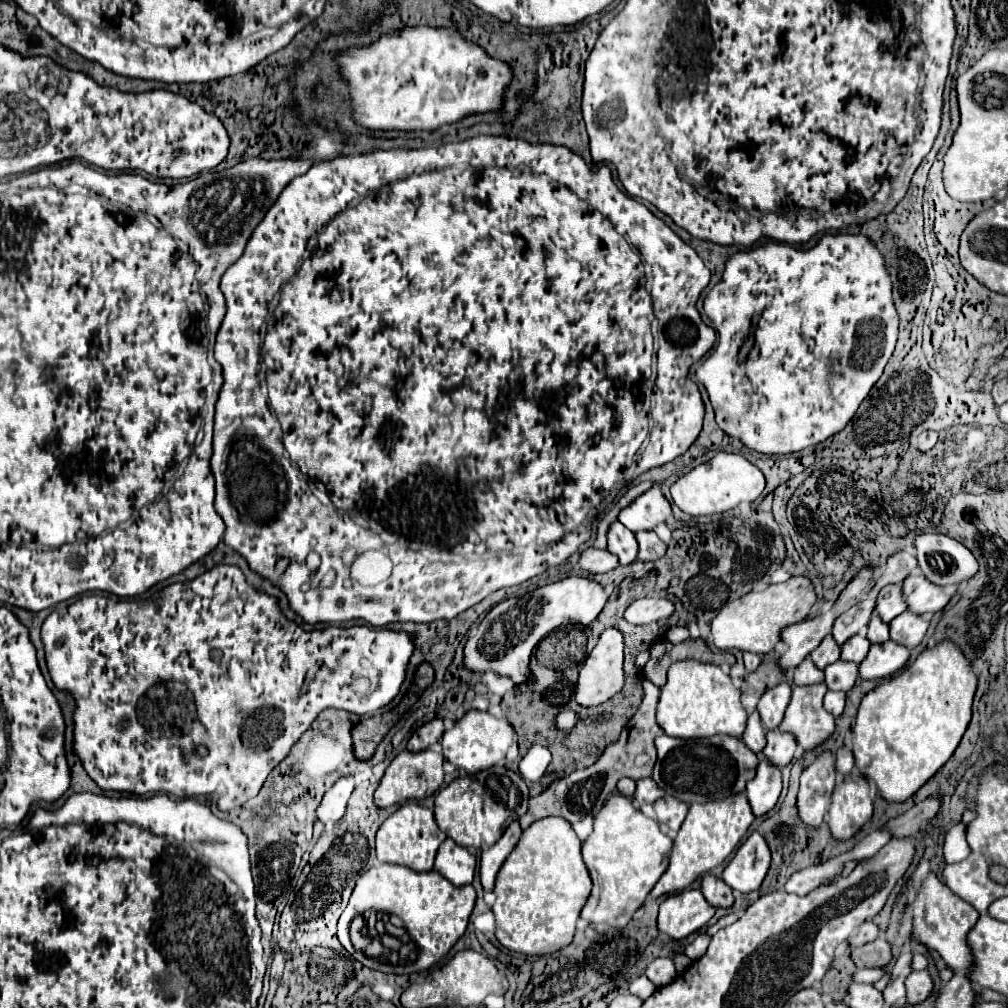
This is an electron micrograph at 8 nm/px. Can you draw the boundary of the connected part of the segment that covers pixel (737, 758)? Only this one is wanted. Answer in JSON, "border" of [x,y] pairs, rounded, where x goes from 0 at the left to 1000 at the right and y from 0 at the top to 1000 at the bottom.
{"border":[[[654,730],[650,734],[654,752],[648,764],[648,774],[668,792],[688,798],[703,796],[711,792],[721,792],[725,788],[737,786],[739,778],[749,770],[751,750],[745,746],[737,734],[727,730],[707,730],[695,734],[678,734],[666,730]]]}

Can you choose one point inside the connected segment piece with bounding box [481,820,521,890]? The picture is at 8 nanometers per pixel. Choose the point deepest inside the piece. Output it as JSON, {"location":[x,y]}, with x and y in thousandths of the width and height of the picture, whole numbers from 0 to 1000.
{"location":[489,851]}

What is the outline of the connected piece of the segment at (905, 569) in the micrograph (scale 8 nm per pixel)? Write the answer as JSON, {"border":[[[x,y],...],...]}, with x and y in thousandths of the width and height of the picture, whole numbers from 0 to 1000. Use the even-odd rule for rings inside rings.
{"border":[[[888,548],[886,552],[880,554],[880,560],[878,560],[878,565],[876,569],[868,575],[864,587],[870,589],[876,581],[880,579],[894,579],[904,567],[910,567],[910,554],[904,552],[902,548]]]}

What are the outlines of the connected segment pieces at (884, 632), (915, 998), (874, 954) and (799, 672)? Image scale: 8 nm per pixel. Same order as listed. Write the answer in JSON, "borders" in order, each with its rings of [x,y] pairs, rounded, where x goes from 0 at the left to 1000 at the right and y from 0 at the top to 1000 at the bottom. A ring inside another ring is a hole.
{"borders":[[[[866,607],[864,615],[862,615],[862,619],[860,619],[860,633],[862,633],[864,637],[870,637],[870,639],[882,635],[882,621],[870,611],[870,607]]],[[[920,962],[904,964],[898,972],[898,982],[900,982],[900,996],[916,994],[926,982],[926,972],[924,972],[922,964]]],[[[870,931],[868,935],[848,940],[844,950],[850,960],[876,960],[884,952],[884,940],[878,931]]],[[[799,655],[789,663],[791,681],[805,681],[805,679],[813,679],[813,677],[816,677],[816,667],[805,655]]]]}

